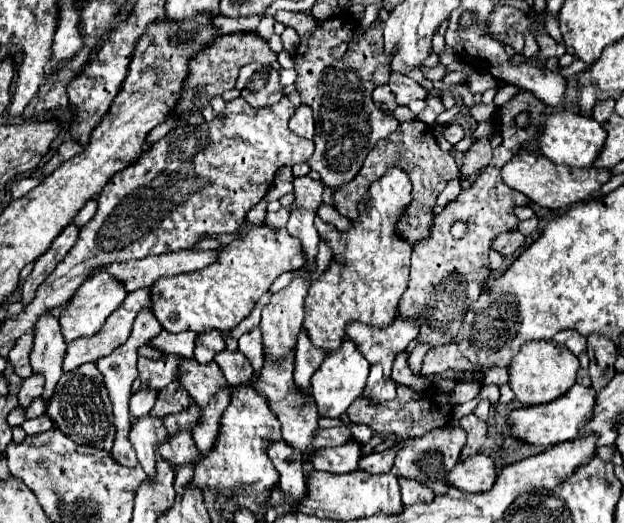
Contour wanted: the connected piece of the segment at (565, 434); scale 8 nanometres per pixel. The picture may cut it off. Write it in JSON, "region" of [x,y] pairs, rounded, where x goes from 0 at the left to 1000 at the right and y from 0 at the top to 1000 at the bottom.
{"region":[[[920,734],[907,753],[901,753],[897,761],[891,761],[885,769],[821,784],[811,803],[817,815],[817,830],[824,837],[830,837],[843,849],[853,849],[853,853],[888,853],[897,845],[920,841],[926,834],[926,818],[949,799],[949,792],[946,792],[949,776],[952,776],[949,742],[939,742],[933,734]]]}

